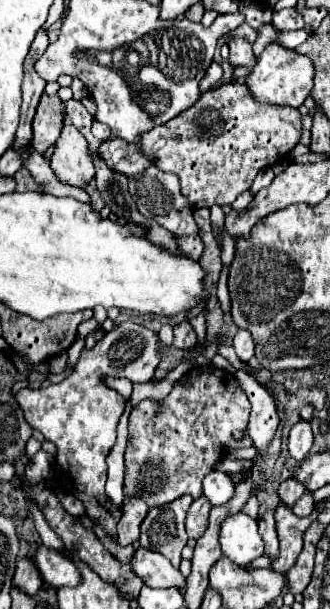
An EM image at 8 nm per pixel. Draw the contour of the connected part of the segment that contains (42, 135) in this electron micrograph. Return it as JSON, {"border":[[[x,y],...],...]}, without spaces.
{"border":[[[44,94],[36,116],[34,116],[34,136],[32,136],[32,146],[36,152],[46,152],[52,144],[56,144],[60,132],[62,132],[62,122],[64,122],[64,102],[58,96],[48,96]]]}

